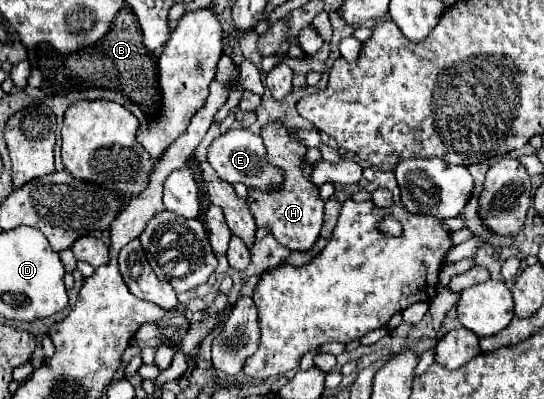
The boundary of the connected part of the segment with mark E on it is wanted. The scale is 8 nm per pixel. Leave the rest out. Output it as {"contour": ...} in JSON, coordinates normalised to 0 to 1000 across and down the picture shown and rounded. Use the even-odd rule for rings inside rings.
{"contour":[[[456,323],[415,328],[401,348],[393,348],[382,368],[382,409],[419,459],[441,454],[456,469],[511,469],[511,459],[518,459],[518,434],[489,409],[489,373],[478,338],[467,338]]]}

